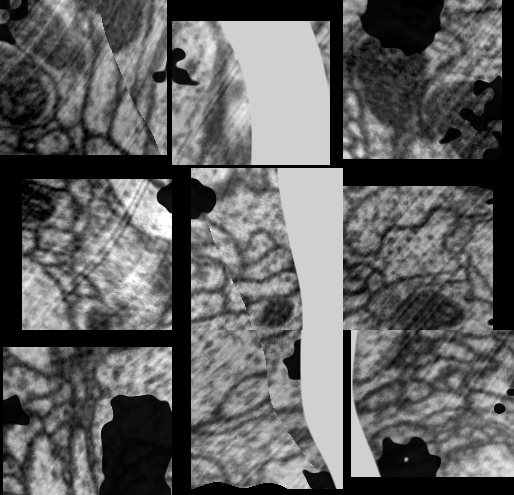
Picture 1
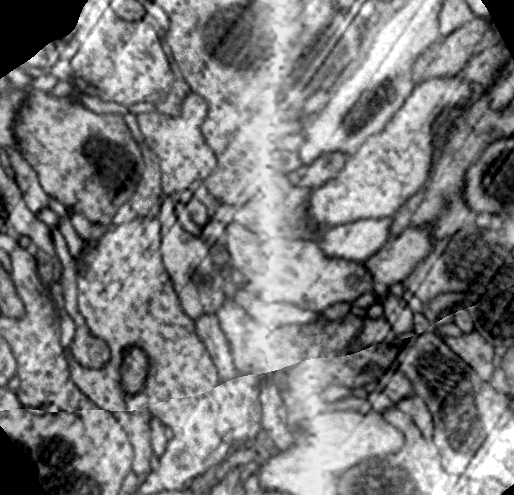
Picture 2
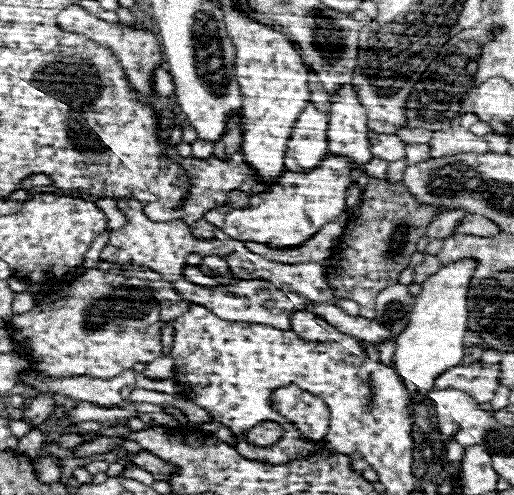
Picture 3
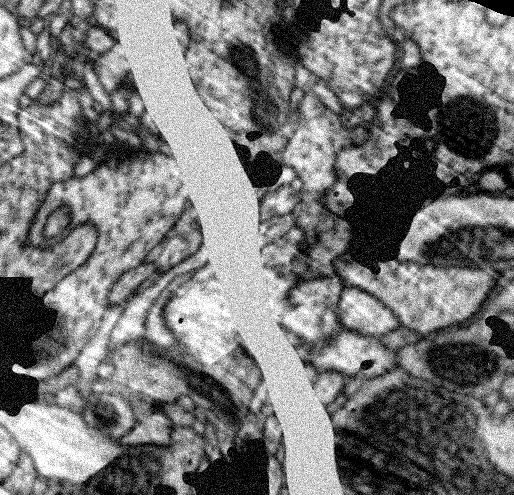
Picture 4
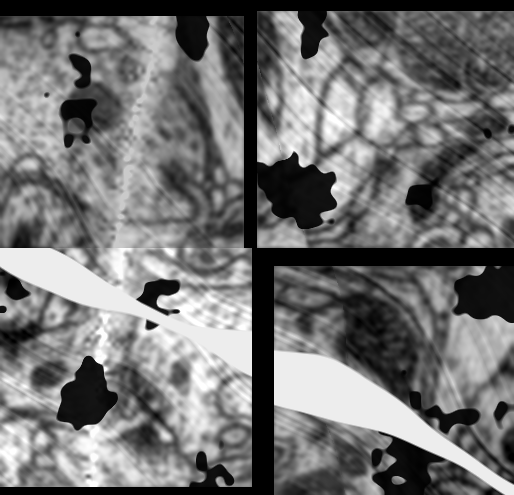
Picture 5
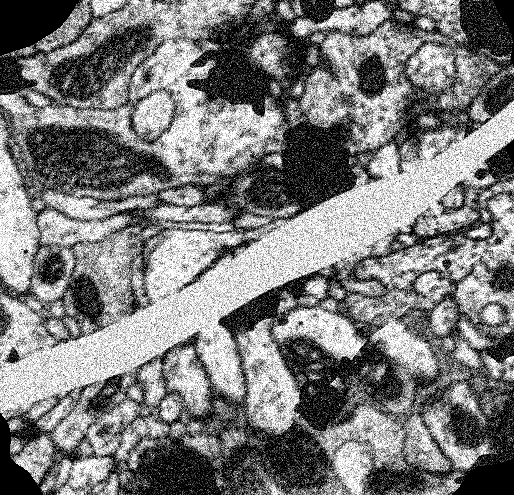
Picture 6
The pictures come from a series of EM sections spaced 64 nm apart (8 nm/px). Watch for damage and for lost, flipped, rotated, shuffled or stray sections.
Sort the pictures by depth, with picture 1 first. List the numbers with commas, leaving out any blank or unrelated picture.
1, 2, 3, 4, 5, 6

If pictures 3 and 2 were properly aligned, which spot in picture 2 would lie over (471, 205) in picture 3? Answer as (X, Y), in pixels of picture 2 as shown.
(437, 405)

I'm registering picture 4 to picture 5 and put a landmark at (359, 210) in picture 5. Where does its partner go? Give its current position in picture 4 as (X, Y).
(162, 349)

